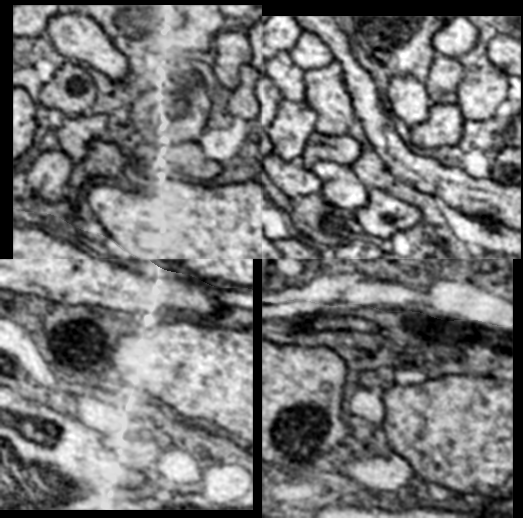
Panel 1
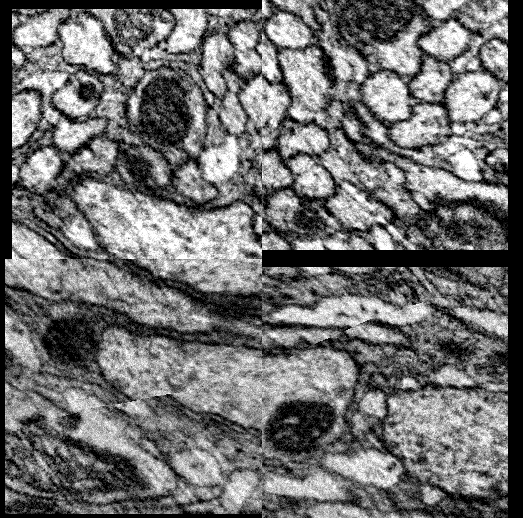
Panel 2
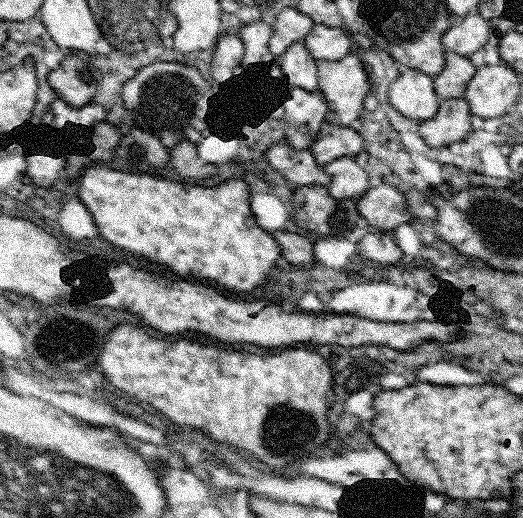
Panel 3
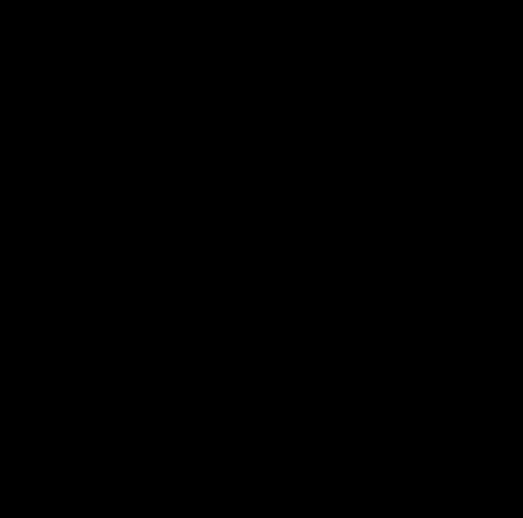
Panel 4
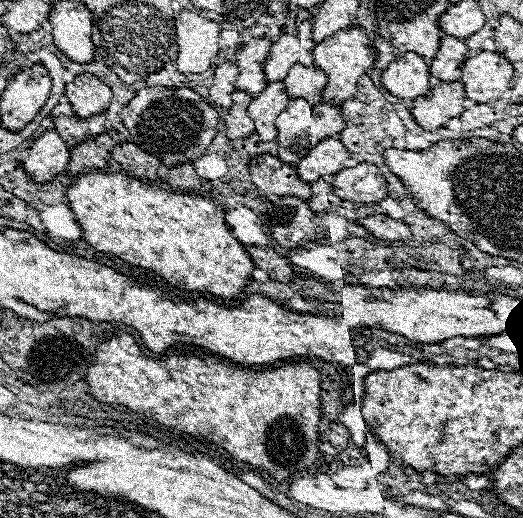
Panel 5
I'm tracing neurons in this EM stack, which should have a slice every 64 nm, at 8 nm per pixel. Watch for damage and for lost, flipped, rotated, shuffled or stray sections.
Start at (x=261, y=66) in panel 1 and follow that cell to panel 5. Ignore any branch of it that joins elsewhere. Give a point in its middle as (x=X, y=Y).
(x=251, y=55)

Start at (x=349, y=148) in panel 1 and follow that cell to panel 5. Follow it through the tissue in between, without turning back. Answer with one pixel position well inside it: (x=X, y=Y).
(x=324, y=122)

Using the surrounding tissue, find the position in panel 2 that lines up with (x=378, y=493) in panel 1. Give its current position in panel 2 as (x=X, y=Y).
(x=375, y=491)

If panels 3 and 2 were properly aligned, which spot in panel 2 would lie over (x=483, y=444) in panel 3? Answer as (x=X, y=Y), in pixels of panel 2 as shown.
(x=478, y=443)

